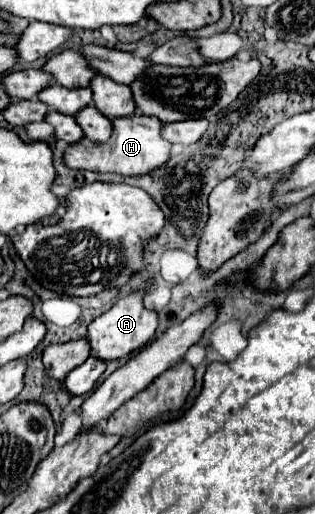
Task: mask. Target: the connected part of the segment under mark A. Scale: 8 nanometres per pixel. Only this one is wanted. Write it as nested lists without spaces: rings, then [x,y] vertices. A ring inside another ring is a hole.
[[[141,285],[137,291],[129,293],[127,297],[121,297],[109,311],[105,311],[103,315],[95,317],[89,323],[89,343],[99,359],[103,359],[103,361],[119,359],[123,355],[137,351],[139,347],[147,345],[151,341],[151,337],[157,329],[157,313],[143,305],[147,289],[149,289],[149,285]]]

